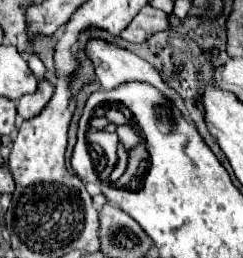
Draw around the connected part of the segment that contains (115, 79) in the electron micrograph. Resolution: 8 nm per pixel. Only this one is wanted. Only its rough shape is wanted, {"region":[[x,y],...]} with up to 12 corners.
{"region":[[95,37],[87,41],[103,89],[147,81],[165,97],[173,91],[125,47]]}

